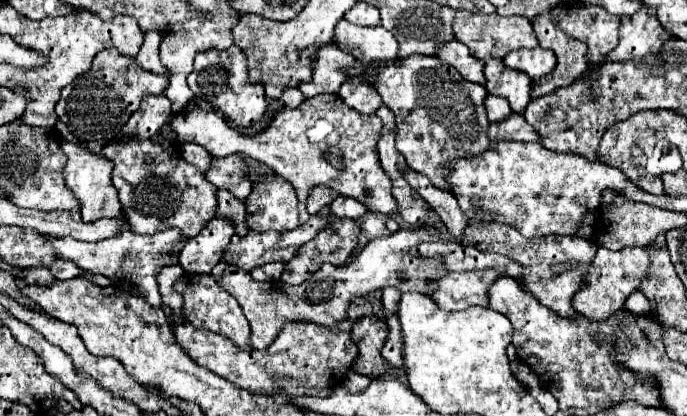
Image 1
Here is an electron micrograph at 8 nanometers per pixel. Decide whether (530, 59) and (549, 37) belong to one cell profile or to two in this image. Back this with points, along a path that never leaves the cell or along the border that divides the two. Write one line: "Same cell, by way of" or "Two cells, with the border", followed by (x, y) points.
Two cells, with the border (534, 82), (543, 79), (544, 76), (553, 72), (557, 64), (554, 52), (539, 45)

